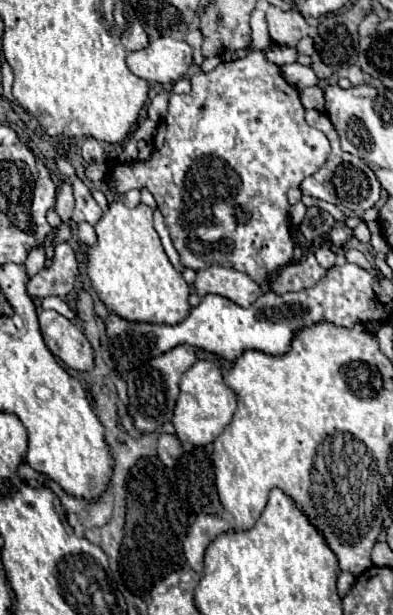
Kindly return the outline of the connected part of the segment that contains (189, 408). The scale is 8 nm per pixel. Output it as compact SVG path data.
M197 361L193 367L189 367L183 373L179 381L179 395L177 395L173 419L171 419L177 439L183 443L191 443L195 447L213 443L215 437L219 437L221 431L231 423L235 405L237 405L237 397L223 383L219 367L211 361Z

